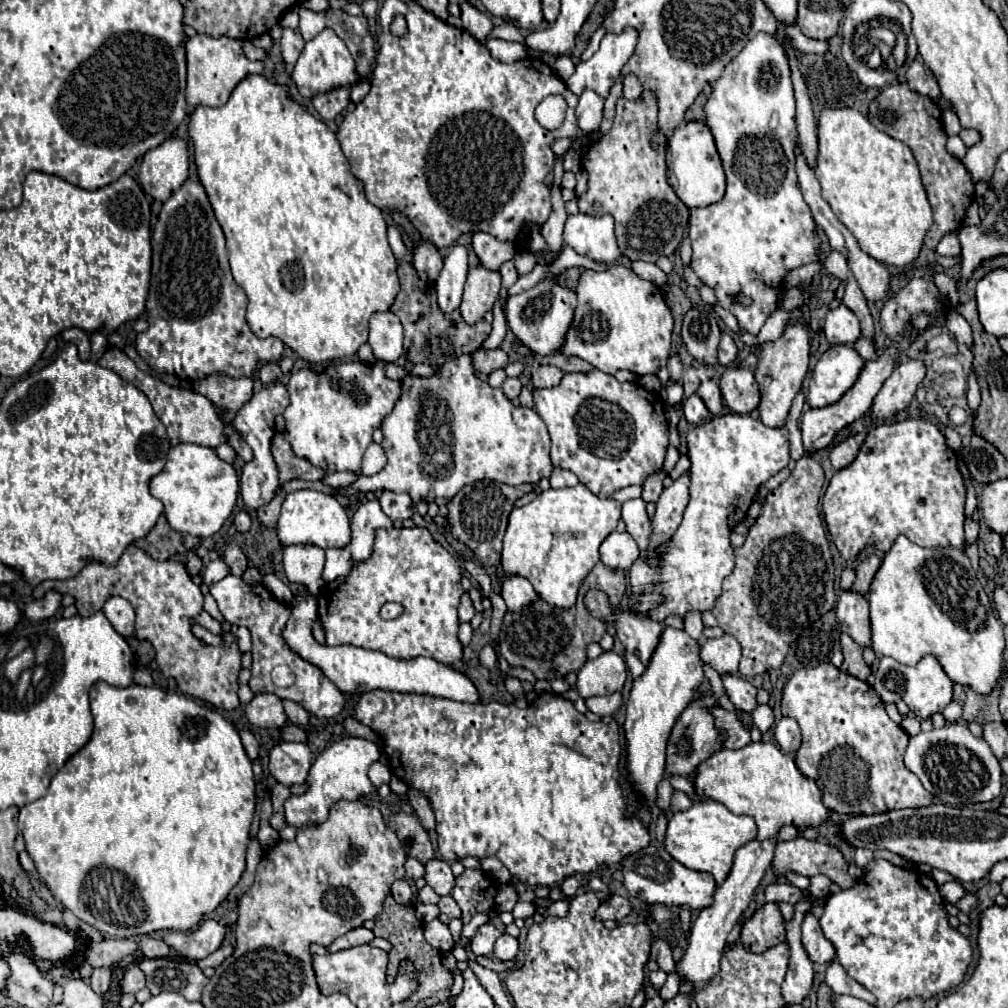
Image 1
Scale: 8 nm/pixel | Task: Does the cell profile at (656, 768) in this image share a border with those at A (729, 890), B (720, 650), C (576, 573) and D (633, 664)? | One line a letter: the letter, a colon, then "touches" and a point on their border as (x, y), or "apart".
A: apart
B: touches (699, 652)
C: apart
D: touches (641, 674)

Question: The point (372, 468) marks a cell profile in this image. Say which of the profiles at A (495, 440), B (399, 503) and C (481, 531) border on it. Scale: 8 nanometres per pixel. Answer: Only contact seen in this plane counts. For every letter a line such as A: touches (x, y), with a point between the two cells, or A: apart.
A: touches (382, 467)
B: apart
C: apart

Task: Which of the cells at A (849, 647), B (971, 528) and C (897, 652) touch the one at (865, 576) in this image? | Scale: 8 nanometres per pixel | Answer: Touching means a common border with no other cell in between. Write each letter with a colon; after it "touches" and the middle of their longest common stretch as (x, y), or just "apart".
A: apart
B: apart
C: touches (873, 577)

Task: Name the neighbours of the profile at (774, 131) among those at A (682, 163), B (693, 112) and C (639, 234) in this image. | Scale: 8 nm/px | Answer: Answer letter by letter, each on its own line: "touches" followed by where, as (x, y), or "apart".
A: touches (722, 168)
B: touches (706, 101)
C: touches (688, 221)

